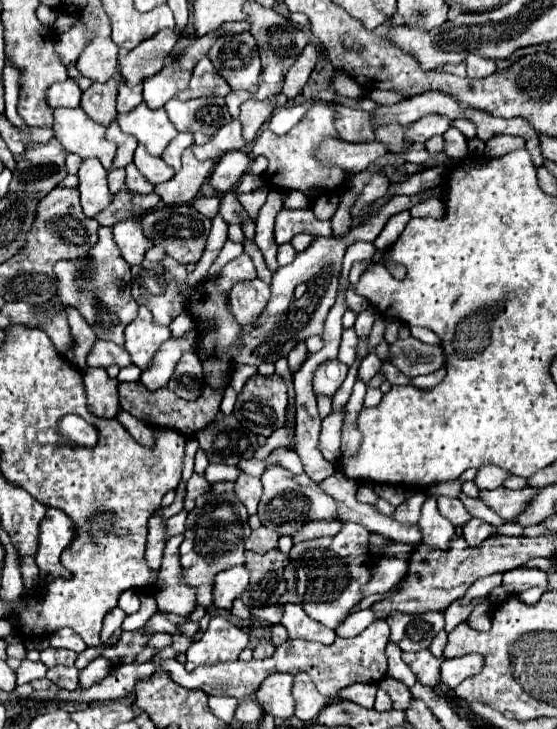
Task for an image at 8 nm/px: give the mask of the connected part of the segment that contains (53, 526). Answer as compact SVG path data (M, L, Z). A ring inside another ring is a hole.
M48 509L40 523L40 547L36 551L36 561L40 561L40 565L48 565L48 575L52 575L52 579L62 575L60 553L74 537L72 527L72 519L56 509Z

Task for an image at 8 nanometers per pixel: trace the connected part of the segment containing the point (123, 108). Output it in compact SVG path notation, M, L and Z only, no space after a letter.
M120 81L120 91L118 91L118 113L128 113L140 105L142 99L142 83L136 87L128 87L124 81Z

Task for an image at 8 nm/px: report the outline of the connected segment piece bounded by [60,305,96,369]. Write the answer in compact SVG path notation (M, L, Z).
M62 305L60 309L64 309L64 313L68 313L68 325L72 329L72 349L68 349L66 359L70 363L74 363L76 367L84 369L86 367L86 355L88 355L90 347L94 345L96 335L76 309L72 309L68 305Z

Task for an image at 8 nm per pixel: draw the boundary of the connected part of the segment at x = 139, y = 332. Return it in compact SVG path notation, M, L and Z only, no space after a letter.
M142 305L138 317L126 327L124 339L132 363L144 371L150 365L154 353L160 349L160 345L170 339L170 329L156 325L152 321L152 313Z

